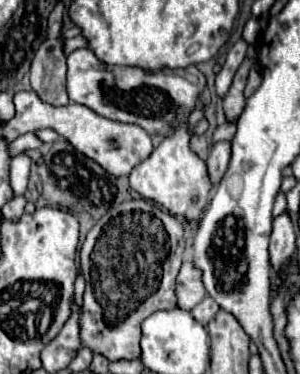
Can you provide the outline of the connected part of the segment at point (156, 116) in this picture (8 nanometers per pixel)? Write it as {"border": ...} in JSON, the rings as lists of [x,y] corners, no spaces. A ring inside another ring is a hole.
{"border":[[[75,49],[67,57],[67,93],[69,99],[87,105],[95,113],[123,123],[141,125],[147,133],[167,133],[177,121],[185,119],[205,87],[203,73],[195,67],[147,71],[141,67],[107,65],[91,49]]]}

